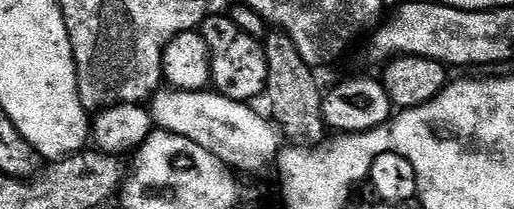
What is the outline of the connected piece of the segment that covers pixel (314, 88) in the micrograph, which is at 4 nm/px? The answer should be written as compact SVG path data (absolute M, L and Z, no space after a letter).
M282 32L268 33L265 38L265 49L269 64L265 98L266 101L271 101L270 117L278 123L286 137L288 134L292 138L290 141L294 145L308 148L320 145L325 138L323 124L325 107L324 91L319 90L319 82L315 79L316 71L307 66L305 60L301 60L301 52L297 52L293 40L289 40L289 36L285 36Z

